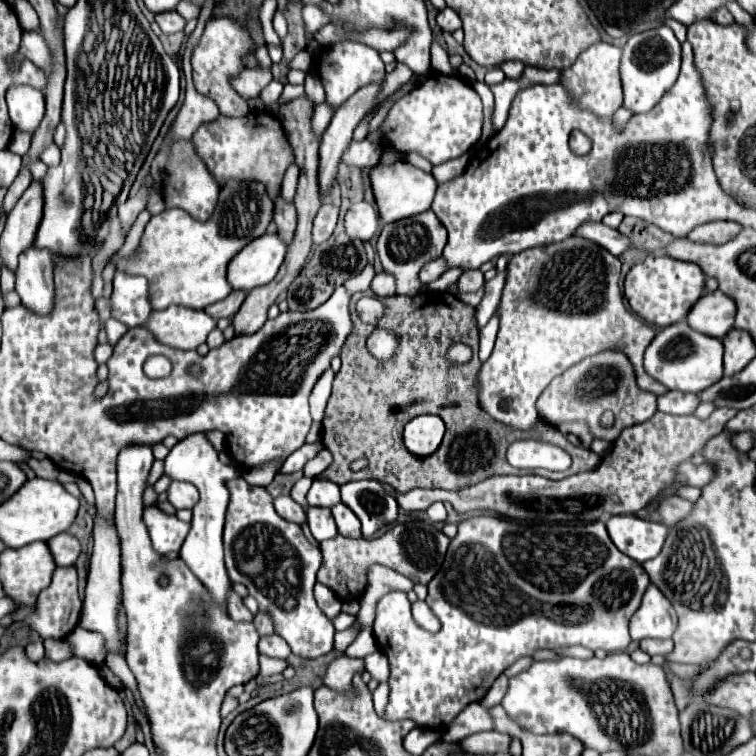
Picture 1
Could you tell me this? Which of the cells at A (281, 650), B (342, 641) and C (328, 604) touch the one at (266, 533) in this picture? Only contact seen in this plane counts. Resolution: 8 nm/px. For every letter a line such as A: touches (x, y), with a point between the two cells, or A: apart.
A: touches (285, 641)
B: touches (333, 639)
C: touches (319, 607)

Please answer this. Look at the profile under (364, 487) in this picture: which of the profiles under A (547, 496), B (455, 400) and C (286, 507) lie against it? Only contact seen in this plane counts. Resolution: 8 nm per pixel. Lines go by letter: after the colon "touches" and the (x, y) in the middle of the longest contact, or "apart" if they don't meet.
A: touches (392, 494)
B: touches (362, 478)
C: apart

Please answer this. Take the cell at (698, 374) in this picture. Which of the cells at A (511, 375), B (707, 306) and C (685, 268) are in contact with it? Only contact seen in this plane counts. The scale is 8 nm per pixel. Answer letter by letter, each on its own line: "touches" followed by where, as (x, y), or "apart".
A: touches (645, 368)
B: touches (701, 331)
C: touches (672, 325)

